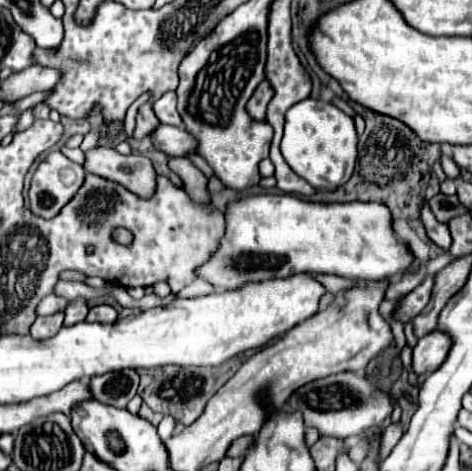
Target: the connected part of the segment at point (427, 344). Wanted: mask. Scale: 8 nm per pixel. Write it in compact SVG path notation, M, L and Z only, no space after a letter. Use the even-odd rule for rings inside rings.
M434 329L432 333L424 335L414 347L414 359L412 359L414 371L418 375L434 373L444 363L450 347L452 339L448 339L448 333L440 333L438 329Z

